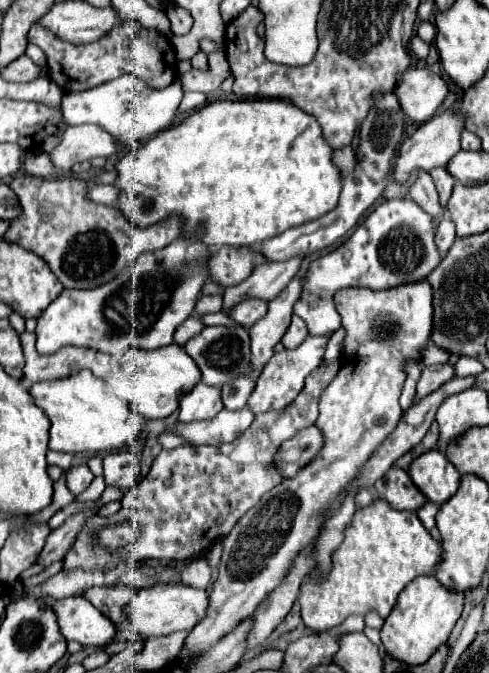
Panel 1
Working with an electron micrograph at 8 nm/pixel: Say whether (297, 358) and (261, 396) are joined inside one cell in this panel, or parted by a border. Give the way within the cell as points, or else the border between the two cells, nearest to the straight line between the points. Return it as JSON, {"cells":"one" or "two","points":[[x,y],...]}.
{"cells":"one","points":[[275,390]]}

